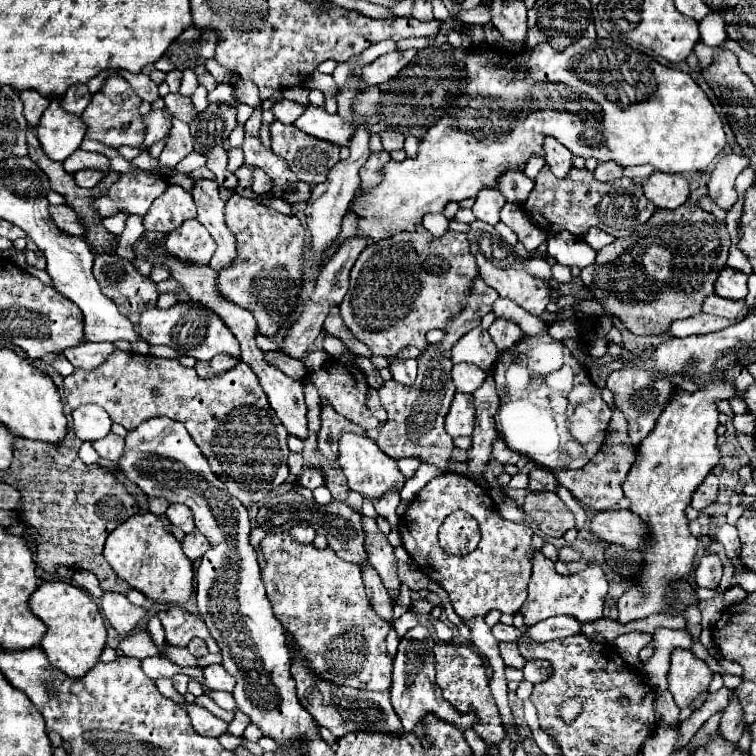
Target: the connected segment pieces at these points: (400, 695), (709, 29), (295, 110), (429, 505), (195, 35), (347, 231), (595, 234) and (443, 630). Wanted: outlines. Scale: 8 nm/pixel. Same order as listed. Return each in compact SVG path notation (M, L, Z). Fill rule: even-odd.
M418 624L416 628L408 630L408 634L400 640L400 646L398 646L398 652L396 652L396 658L394 658L394 678L392 678L392 688L390 688L392 706L394 706L396 714L400 716L402 724L404 724L404 730L408 734L414 734L420 740L420 744L426 746L426 748L432 746L432 742L426 738L424 728L420 726L426 714L432 714L438 720L448 720L450 724L456 724L456 728L460 728L460 732L464 732L466 728L470 728L472 724L476 723L476 714L474 712L469 712L466 716L464 714L458 714L442 698L442 692L436 686L436 678L434 678L436 676L436 670L434 670L432 646L434 646L434 638L430 636L430 630L428 628L424 628L424 626ZM418 644L422 644L422 648Z
M710 12L702 22L700 22L700 40L712 48L720 46L726 40L726 28L724 20L718 12Z
M278 100L278 102L274 102L272 110L276 114L276 120L280 120L284 124L294 124L298 120L298 116L306 110L306 106L300 106L290 100Z
M446 472L440 478L430 480L424 486L424 490L410 502L406 514L400 522L400 534L402 534L404 548L408 550L410 558L416 562L418 570L422 570L430 580L438 582L448 592L456 614L462 620L466 620L464 624L472 632L470 642L478 648L478 652L482 656L486 656L490 660L492 670L494 670L494 676L490 680L490 690L500 708L502 724L508 732L510 748L514 752L516 744L518 744L518 734L516 734L516 724L514 724L512 710L508 704L508 686L506 686L508 680L504 676L506 664L500 656L498 640L492 636L490 628L486 626L484 616L490 610L516 614L522 608L522 604L528 596L528 580L530 580L530 572L532 572L532 564L528 560L528 548L530 548L530 540L534 534L532 528L522 522L504 520L498 514L494 500L482 486L478 486L464 474ZM454 510L464 510L470 516L474 516L482 530L480 544L466 556L452 556L452 554L444 552L444 548L440 548L440 542L438 542L438 528L442 526L444 518Z
M192 24L190 28L186 28L166 50L164 58L160 58L154 66L162 72L180 68L196 68L202 66L206 60L214 58L214 50L216 50L216 32L206 28L198 28L196 24Z
M348 210L346 216L344 216L344 220L342 220L342 230L340 230L340 242L338 242L338 246L340 246L346 238L350 238L350 236L356 234L356 226L358 226L358 216L352 214L352 210Z
M590 228L590 230L584 234L584 240L586 240L594 250L602 250L604 246L612 244L614 236L610 236L610 234L602 232L600 228Z
M430 616L430 622L432 622L432 626L434 626L434 630L436 630L436 636L438 636L438 640L440 642L450 642L452 640L452 628L448 626L448 624L444 624L442 620L436 620L436 618L432 618Z

